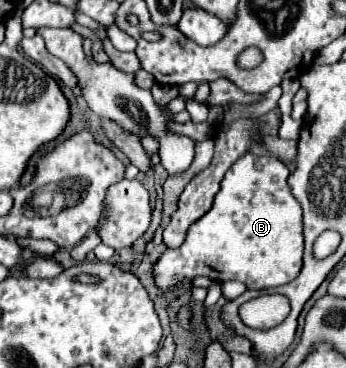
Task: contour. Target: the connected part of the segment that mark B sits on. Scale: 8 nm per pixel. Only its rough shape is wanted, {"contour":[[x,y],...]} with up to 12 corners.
{"contour":[[246,153],[160,293],[196,277],[268,289],[302,269],[302,209],[276,157]]}

